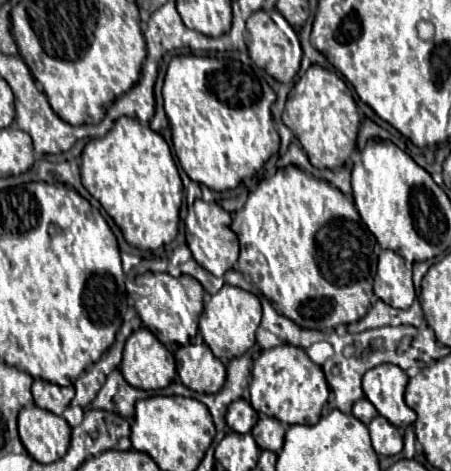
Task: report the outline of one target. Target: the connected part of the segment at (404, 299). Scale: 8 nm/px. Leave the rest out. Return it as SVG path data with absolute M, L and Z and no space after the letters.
M382 251L374 277L374 295L396 309L408 309L416 297L412 271L394 251Z

